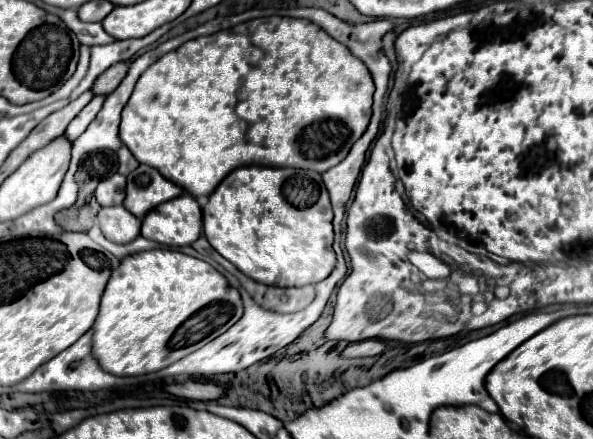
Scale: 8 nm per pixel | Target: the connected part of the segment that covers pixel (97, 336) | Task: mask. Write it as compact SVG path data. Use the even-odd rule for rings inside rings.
M156 249L156 251L144 251L144 253L136 253L136 255L128 255L126 259L122 259L120 267L116 271L112 271L112 277L106 285L106 291L102 295L102 303L100 303L100 313L98 319L92 327L94 331L94 347L92 347L92 355L100 361L102 369L112 373L112 375L144 375L144 373L152 373L158 369L164 369L176 361L180 361L182 357L198 351L200 347L204 347L206 343L210 343L212 339L216 339L218 335L222 335L224 331L228 331L238 319L242 317L242 299L238 289L230 287L226 277L222 273L218 273L212 265L208 265L206 261L194 259L190 255L184 255L180 251L170 251L170 249Z

